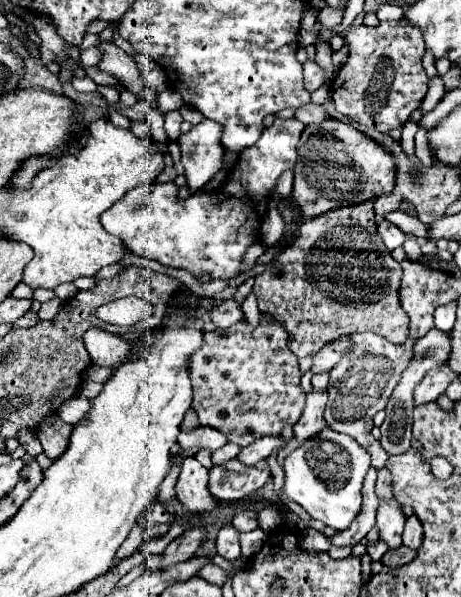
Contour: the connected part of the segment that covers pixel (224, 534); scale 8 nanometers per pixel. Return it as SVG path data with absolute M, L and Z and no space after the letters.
M225 525L219 535L217 535L217 553L227 559L235 561L241 557L241 547L239 547L239 533L233 525Z

